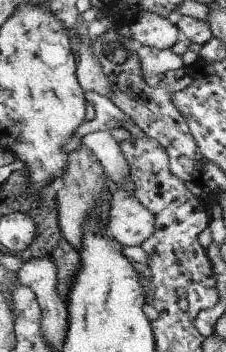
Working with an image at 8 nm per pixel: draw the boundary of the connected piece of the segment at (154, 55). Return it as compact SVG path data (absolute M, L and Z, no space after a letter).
M141 46L137 51L138 61L142 67L142 77L147 85L154 87L162 81L168 71L185 67L182 56L176 55L171 48L158 49L150 46Z

